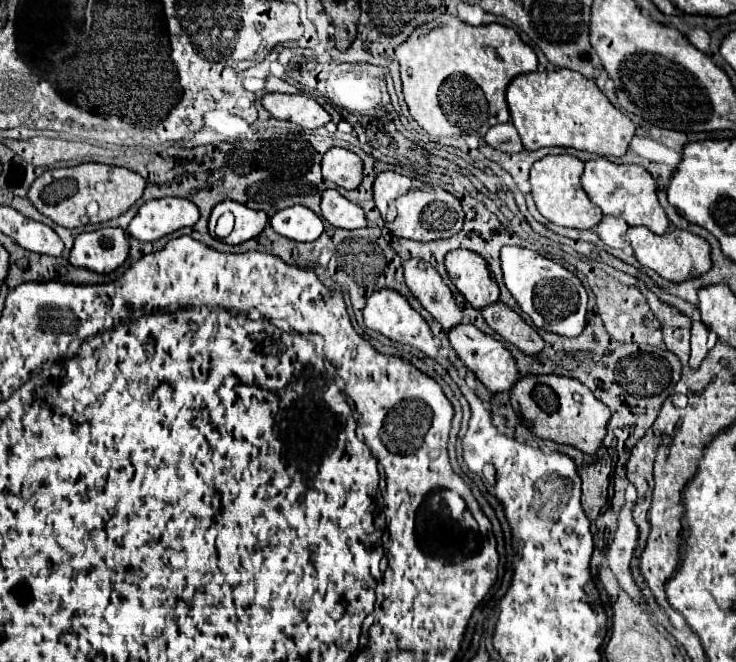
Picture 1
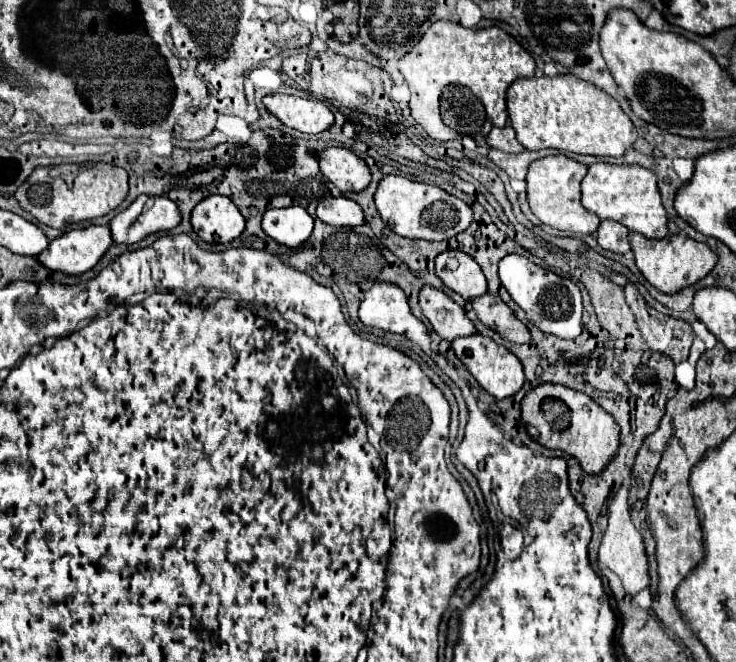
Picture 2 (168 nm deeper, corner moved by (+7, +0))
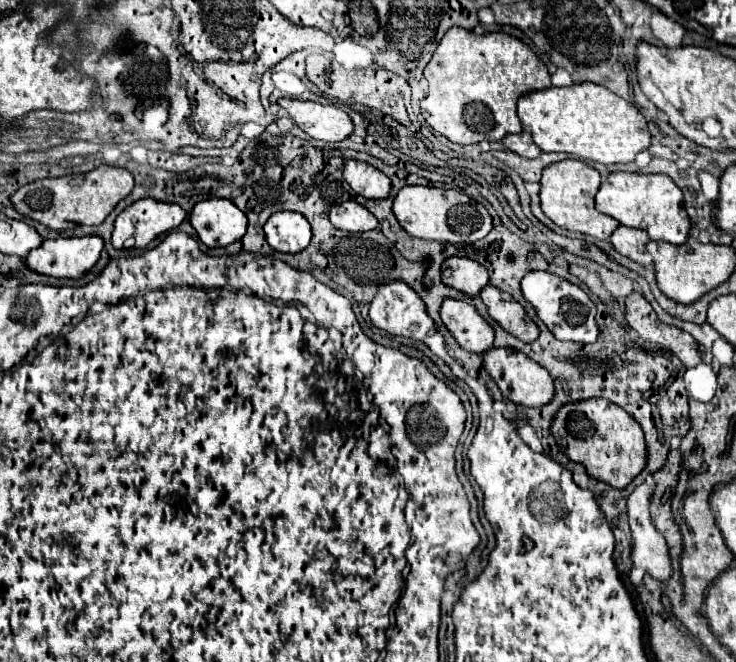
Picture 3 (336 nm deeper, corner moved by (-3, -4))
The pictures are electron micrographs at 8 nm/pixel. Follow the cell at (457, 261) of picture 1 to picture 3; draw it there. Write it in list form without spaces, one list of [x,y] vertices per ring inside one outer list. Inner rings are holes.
[[[450,257],[442,263],[442,283],[466,295],[478,295],[488,285],[488,271],[466,257]]]

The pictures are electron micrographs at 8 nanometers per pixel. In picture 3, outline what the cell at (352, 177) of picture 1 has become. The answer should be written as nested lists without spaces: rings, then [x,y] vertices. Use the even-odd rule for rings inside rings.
[[[346,161],[344,177],[348,185],[364,199],[386,199],[390,195],[390,177],[362,161]]]

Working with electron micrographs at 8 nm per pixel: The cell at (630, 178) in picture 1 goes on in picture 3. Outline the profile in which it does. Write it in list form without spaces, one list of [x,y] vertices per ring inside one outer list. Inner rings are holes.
[[[610,173],[596,193],[596,209],[620,221],[620,225],[644,229],[652,241],[682,245],[692,227],[684,209],[684,195],[668,175],[646,173]]]

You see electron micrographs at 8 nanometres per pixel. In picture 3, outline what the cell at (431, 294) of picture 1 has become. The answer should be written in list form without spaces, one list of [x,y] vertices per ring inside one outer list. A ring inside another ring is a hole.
[[[446,299],[440,309],[442,321],[448,327],[448,331],[454,335],[458,345],[466,351],[484,353],[494,343],[494,329],[488,325],[484,317],[478,315],[478,311],[464,303]]]

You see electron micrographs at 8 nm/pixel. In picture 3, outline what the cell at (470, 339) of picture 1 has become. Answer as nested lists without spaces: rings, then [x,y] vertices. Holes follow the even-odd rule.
[[[504,347],[490,349],[484,353],[484,367],[486,367],[488,375],[498,383],[502,395],[518,405],[544,407],[550,403],[550,399],[554,399],[554,381],[552,381],[550,373],[520,351],[504,349]]]

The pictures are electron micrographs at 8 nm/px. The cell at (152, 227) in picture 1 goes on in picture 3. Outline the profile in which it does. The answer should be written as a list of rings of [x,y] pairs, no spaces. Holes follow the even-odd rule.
[[[140,199],[126,207],[114,223],[112,247],[122,249],[128,237],[134,237],[136,247],[146,247],[152,239],[168,229],[178,227],[186,219],[186,211],[172,203],[162,203],[154,199]]]

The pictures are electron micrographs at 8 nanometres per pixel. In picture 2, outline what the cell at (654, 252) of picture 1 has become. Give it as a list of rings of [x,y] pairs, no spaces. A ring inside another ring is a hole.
[[[630,233],[628,241],[634,251],[636,267],[646,277],[646,281],[662,293],[678,293],[698,279],[704,279],[718,261],[718,255],[706,243],[698,243],[684,233],[668,235],[664,239],[648,239],[640,233]]]

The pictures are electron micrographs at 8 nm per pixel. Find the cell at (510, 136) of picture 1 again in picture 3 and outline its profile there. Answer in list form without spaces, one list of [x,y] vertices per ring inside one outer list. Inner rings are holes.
[[[528,131],[516,133],[516,135],[506,135],[502,141],[510,151],[526,157],[526,159],[534,159],[538,157],[542,151],[538,149],[538,145],[532,141],[532,135]]]

